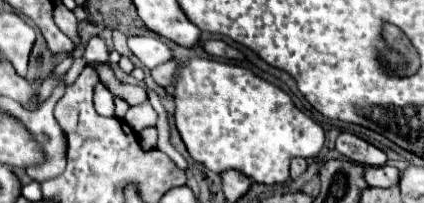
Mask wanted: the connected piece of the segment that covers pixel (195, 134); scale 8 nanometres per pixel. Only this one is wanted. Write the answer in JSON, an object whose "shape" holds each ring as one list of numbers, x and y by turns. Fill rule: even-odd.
{"shape":[[190,57,182,63,178,71,178,81,174,83,174,101,176,129,190,157,216,173,238,169,256,183,284,183,290,177,288,167,292,157,316,157,324,145,322,127,306,117,280,87,260,79,250,69,242,69,238,65,226,65,206,57]]}

